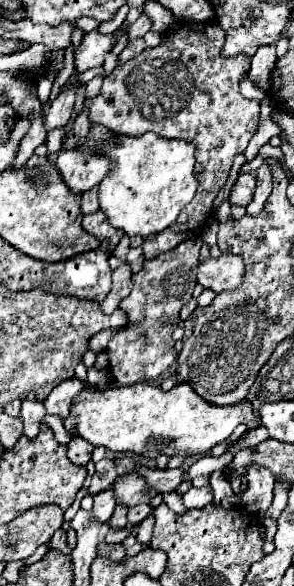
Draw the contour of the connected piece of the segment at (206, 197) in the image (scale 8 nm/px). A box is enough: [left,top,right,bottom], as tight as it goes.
[89,19,259,259]

